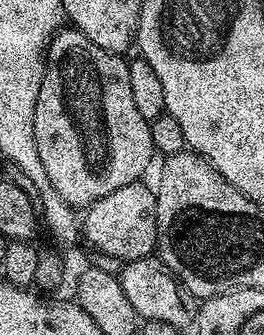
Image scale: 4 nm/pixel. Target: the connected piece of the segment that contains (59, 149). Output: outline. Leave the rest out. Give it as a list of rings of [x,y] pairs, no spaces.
[[[74,28],[60,29],[47,45],[41,92],[37,96],[37,112],[33,116],[33,136],[37,140],[37,156],[41,156],[41,164],[45,168],[45,176],[49,176],[53,188],[57,188],[57,196],[65,200],[68,206],[86,208],[92,206],[101,196],[109,196],[109,192],[117,192],[117,188],[125,188],[125,184],[133,184],[144,177],[151,157],[156,157],[157,151],[151,135],[151,124],[148,118],[137,112],[137,104],[133,100],[133,88],[129,88],[129,68],[127,62],[120,55],[110,54],[105,48],[97,48],[93,40],[85,37],[80,30]]]

